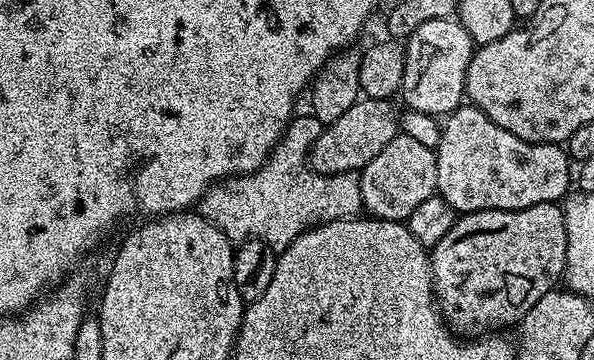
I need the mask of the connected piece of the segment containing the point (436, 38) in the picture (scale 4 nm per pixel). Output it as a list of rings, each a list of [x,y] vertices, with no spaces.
[[[456,17],[430,19],[430,23],[422,23],[418,31],[406,38],[404,45],[405,74],[399,90],[404,95],[403,104],[414,111],[426,111],[435,118],[459,109],[466,101],[466,71],[473,52],[470,31],[466,31]]]

